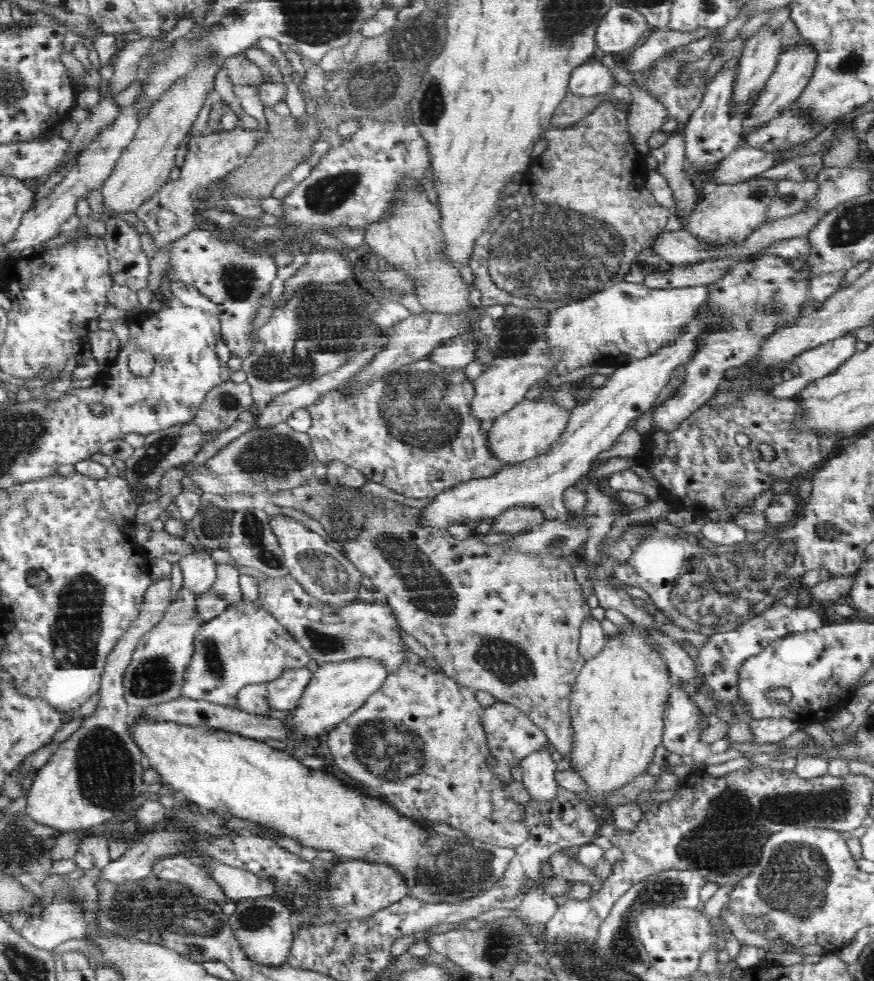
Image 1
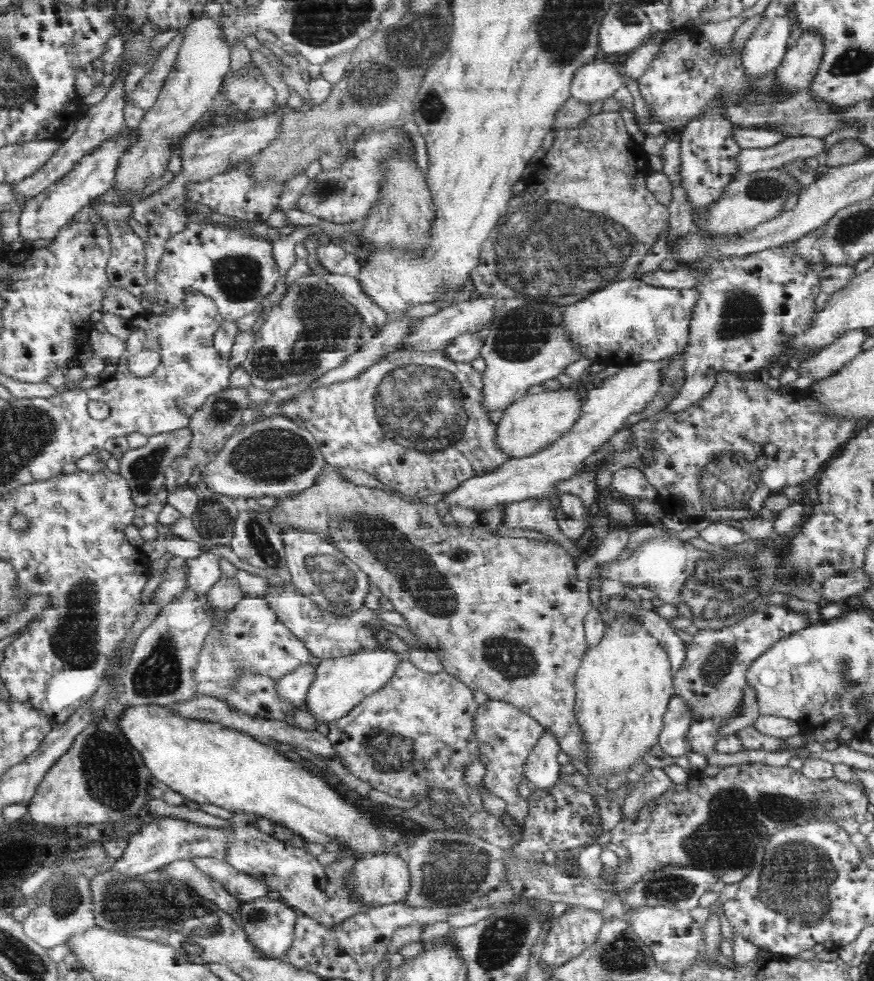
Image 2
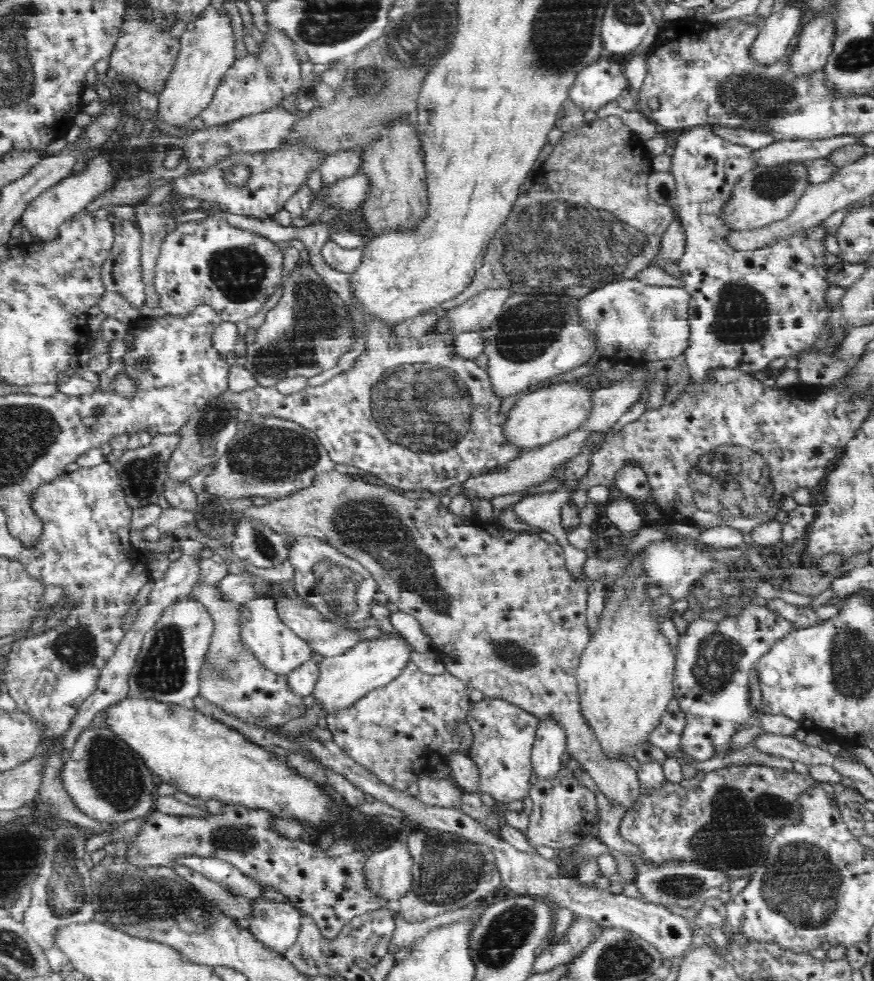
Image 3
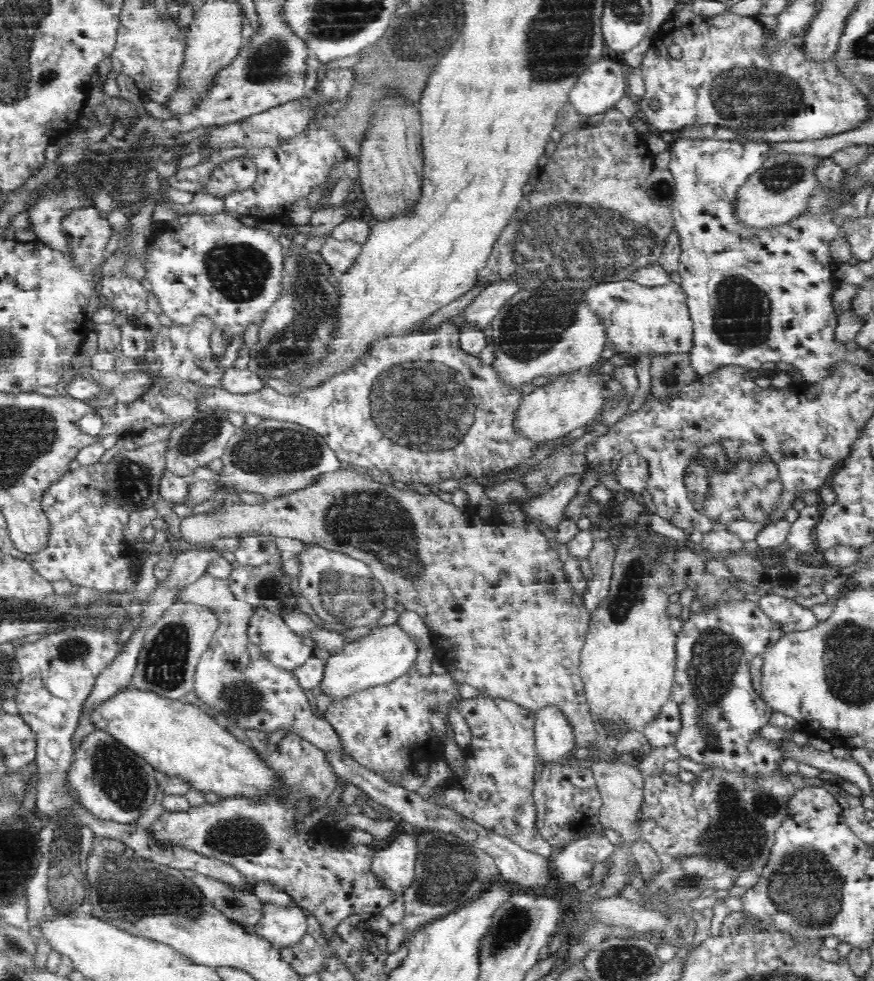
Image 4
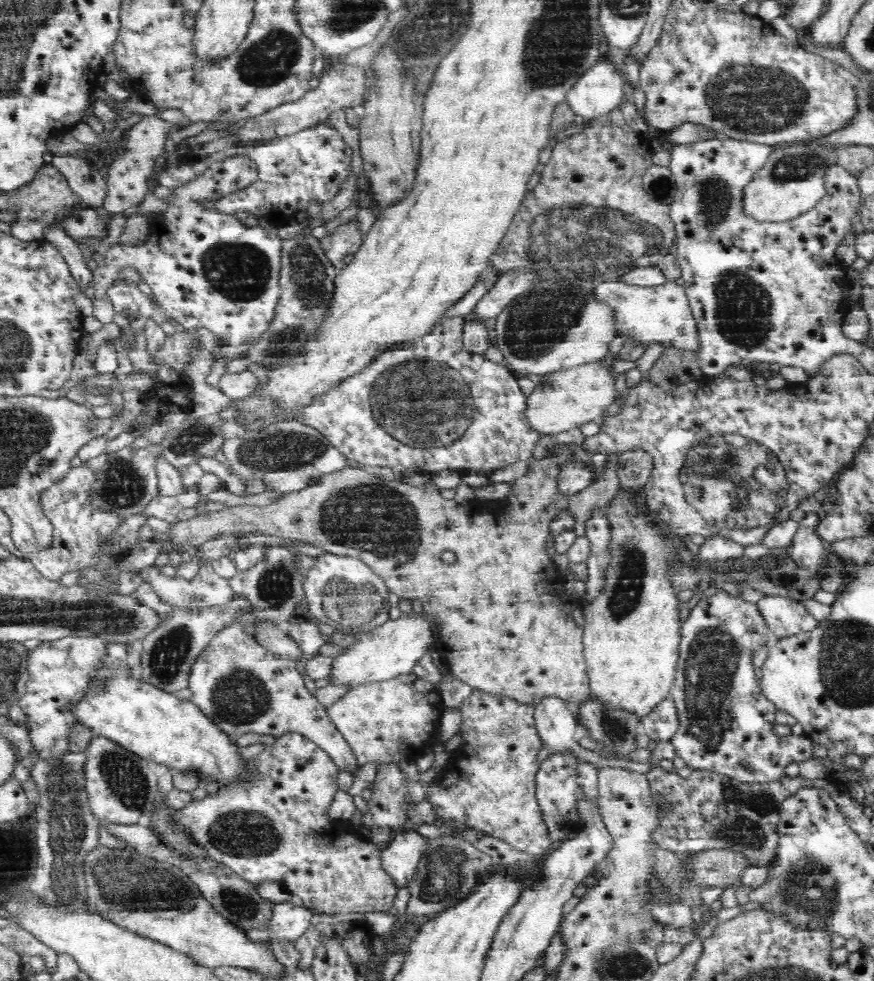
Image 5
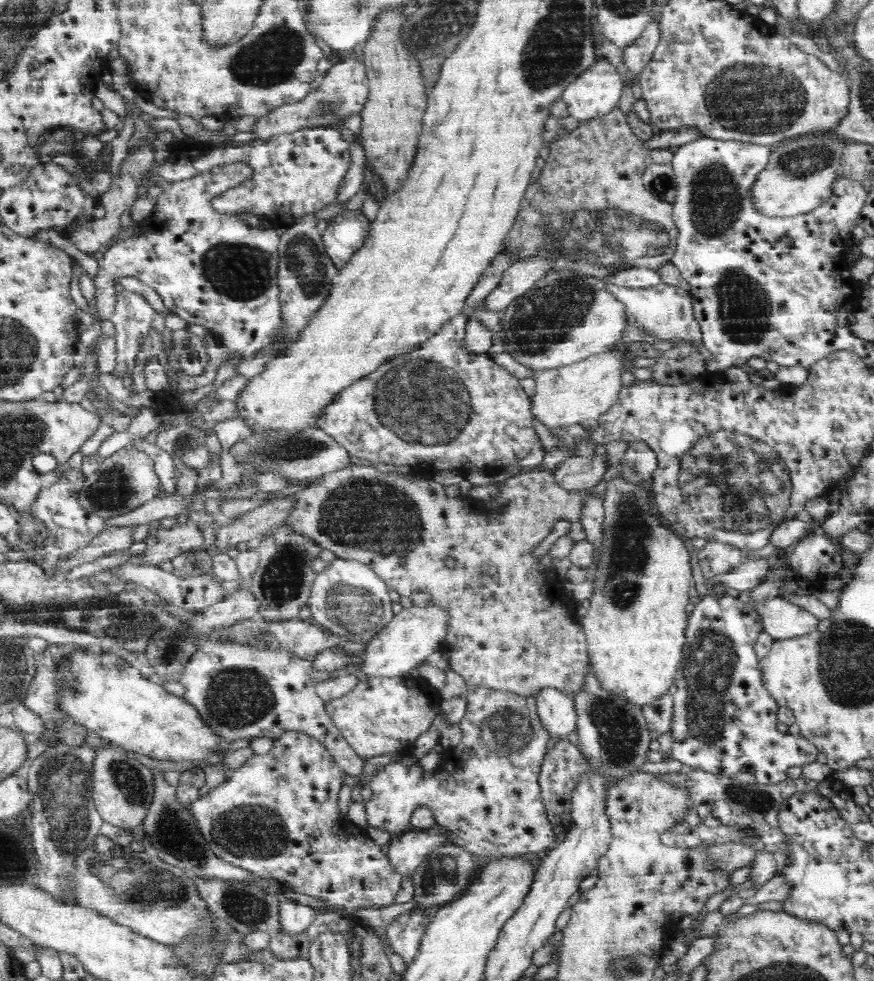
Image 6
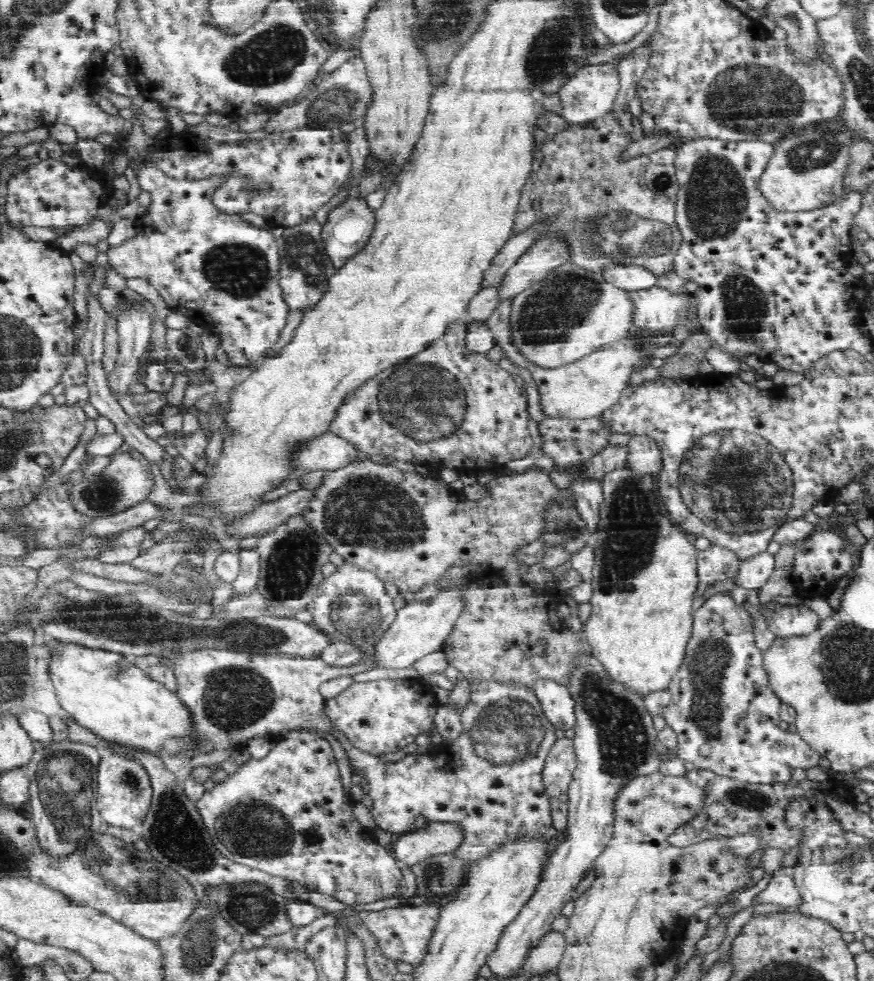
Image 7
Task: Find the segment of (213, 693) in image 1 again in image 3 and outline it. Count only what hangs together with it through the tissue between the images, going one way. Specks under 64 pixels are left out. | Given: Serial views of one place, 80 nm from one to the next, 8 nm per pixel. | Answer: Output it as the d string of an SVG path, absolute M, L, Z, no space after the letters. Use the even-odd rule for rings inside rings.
M257 599L243 604L242 613L243 640L254 651L254 655L276 673L288 674L291 670L308 662L312 658L312 647L306 640L300 639L279 618L277 606L270 599Z

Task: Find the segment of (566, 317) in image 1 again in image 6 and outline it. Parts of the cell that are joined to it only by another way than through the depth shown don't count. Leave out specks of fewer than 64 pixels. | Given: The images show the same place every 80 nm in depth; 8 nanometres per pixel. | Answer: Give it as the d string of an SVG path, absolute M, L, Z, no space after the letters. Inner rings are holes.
M662 282L650 288L624 288L608 283L608 288L626 305L629 326L644 330L646 334L662 340L688 339L704 350L701 328L693 311L694 303L690 291Z

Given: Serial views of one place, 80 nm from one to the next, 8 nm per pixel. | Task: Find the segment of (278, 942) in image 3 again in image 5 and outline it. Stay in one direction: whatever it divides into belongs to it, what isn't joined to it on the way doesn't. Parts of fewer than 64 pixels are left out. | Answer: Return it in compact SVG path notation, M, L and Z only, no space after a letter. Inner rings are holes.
M297 900L274 904L268 928L271 940L296 940L308 930L314 914Z

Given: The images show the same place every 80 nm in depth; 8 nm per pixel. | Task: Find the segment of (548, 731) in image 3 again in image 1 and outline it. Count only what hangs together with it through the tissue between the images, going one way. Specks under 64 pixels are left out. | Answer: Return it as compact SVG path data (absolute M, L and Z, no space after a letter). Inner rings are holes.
M550 744L540 747L521 762L522 783L528 787L530 798L552 800L559 787L556 783L556 762Z

